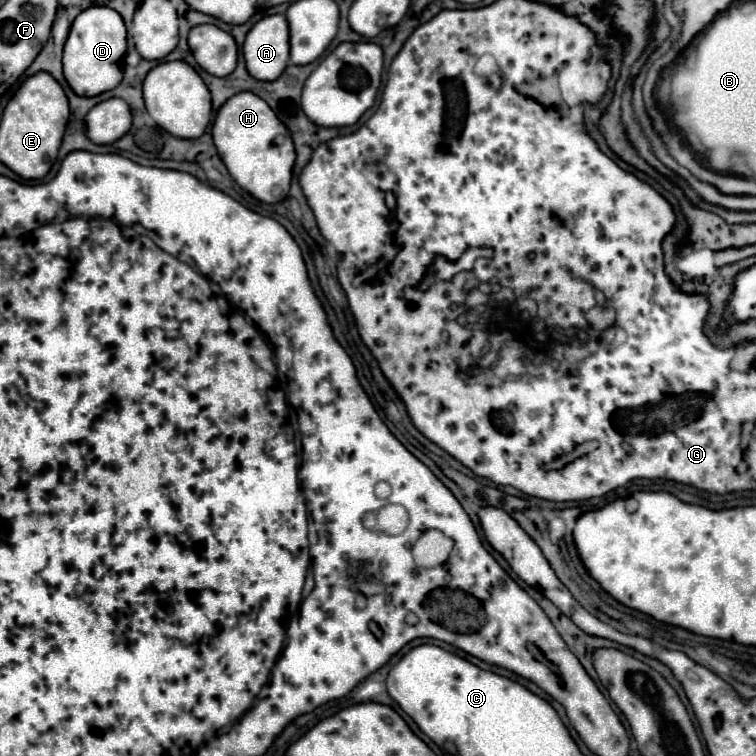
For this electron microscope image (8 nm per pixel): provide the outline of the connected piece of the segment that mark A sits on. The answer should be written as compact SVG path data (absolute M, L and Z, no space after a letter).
M269 15L255 23L243 43L243 57L251 77L275 81L289 63L289 25L283 15Z

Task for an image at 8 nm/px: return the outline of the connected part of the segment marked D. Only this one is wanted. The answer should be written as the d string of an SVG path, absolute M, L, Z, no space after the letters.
M89 7L77 15L62 55L63 74L81 97L95 97L115 89L123 79L123 57L127 51L127 29L121 15L109 7Z

